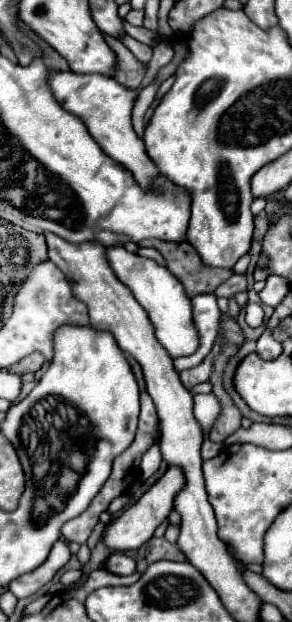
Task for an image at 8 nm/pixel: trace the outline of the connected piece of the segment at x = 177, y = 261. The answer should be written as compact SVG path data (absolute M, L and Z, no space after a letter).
M150 239L142 241L140 247L156 247L164 255L168 269L184 283L190 297L198 293L214 293L214 289L234 273L232 269L206 267L196 249L188 241L164 243Z

